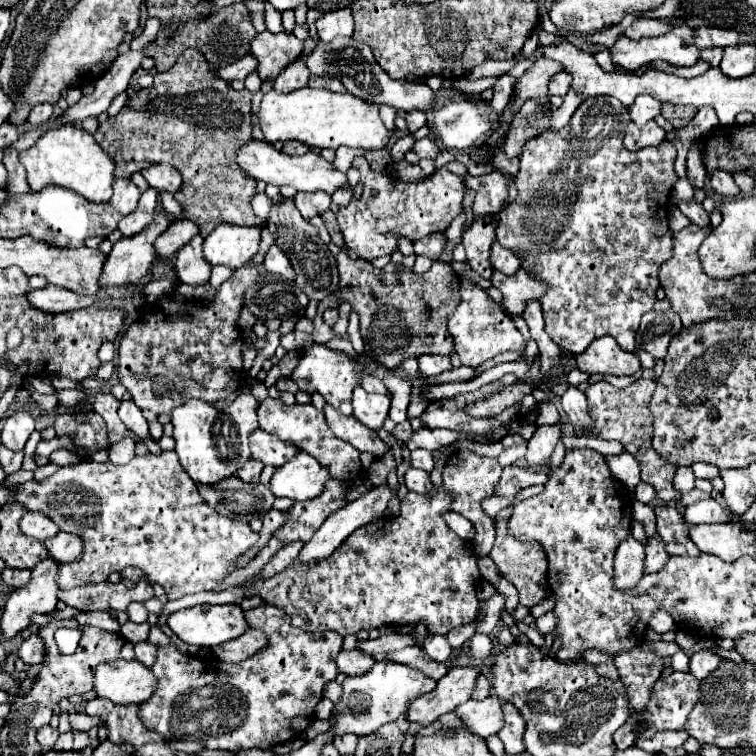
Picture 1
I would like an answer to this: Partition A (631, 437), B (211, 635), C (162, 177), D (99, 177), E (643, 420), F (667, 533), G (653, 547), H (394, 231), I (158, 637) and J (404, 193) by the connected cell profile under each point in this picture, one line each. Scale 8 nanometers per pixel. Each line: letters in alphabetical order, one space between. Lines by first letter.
A E
B
C
D
F
G
H J
I

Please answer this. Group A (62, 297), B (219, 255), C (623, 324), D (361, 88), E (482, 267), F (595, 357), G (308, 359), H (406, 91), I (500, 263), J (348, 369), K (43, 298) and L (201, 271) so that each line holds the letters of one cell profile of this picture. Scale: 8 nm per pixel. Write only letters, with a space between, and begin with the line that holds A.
A K
B
C
D H
E
F
G J
I
L

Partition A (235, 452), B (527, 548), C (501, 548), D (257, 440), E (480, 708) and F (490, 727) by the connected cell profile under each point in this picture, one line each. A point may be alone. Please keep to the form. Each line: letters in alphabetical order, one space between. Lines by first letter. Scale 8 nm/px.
A
B C
D
E F

